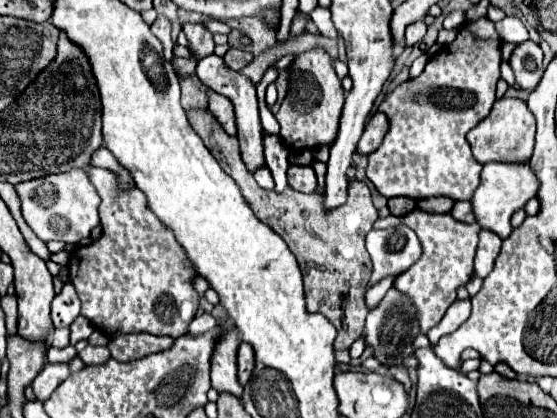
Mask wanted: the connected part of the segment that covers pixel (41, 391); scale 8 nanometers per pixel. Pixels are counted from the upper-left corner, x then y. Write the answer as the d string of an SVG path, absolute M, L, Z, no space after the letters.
M49 363L49 365L45 365L43 371L37 375L37 379L33 381L33 391L35 391L37 399L45 401L57 389L57 385L61 385L69 375L71 375L69 363Z

